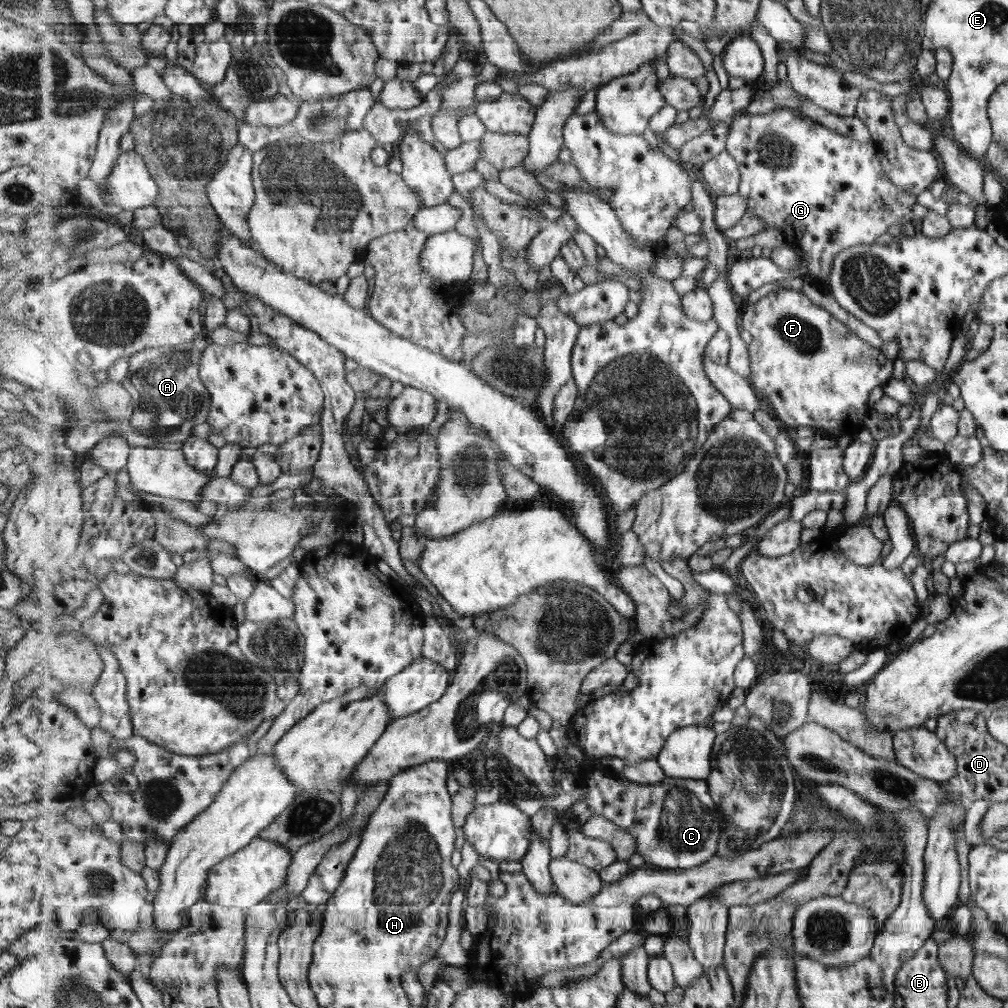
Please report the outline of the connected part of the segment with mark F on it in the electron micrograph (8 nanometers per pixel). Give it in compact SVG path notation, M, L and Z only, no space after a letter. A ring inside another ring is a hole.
M777 290L775 294L761 297L752 306L744 306L739 324L753 338L749 347L753 388L767 397L784 425L809 426L833 436L854 436L863 430L863 422L873 408L869 404L871 392L875 388L883 388L893 372L893 362L887 360L879 348L866 344L853 330L837 320L829 308L813 304L813 300L809 300L809 296L801 290Z

